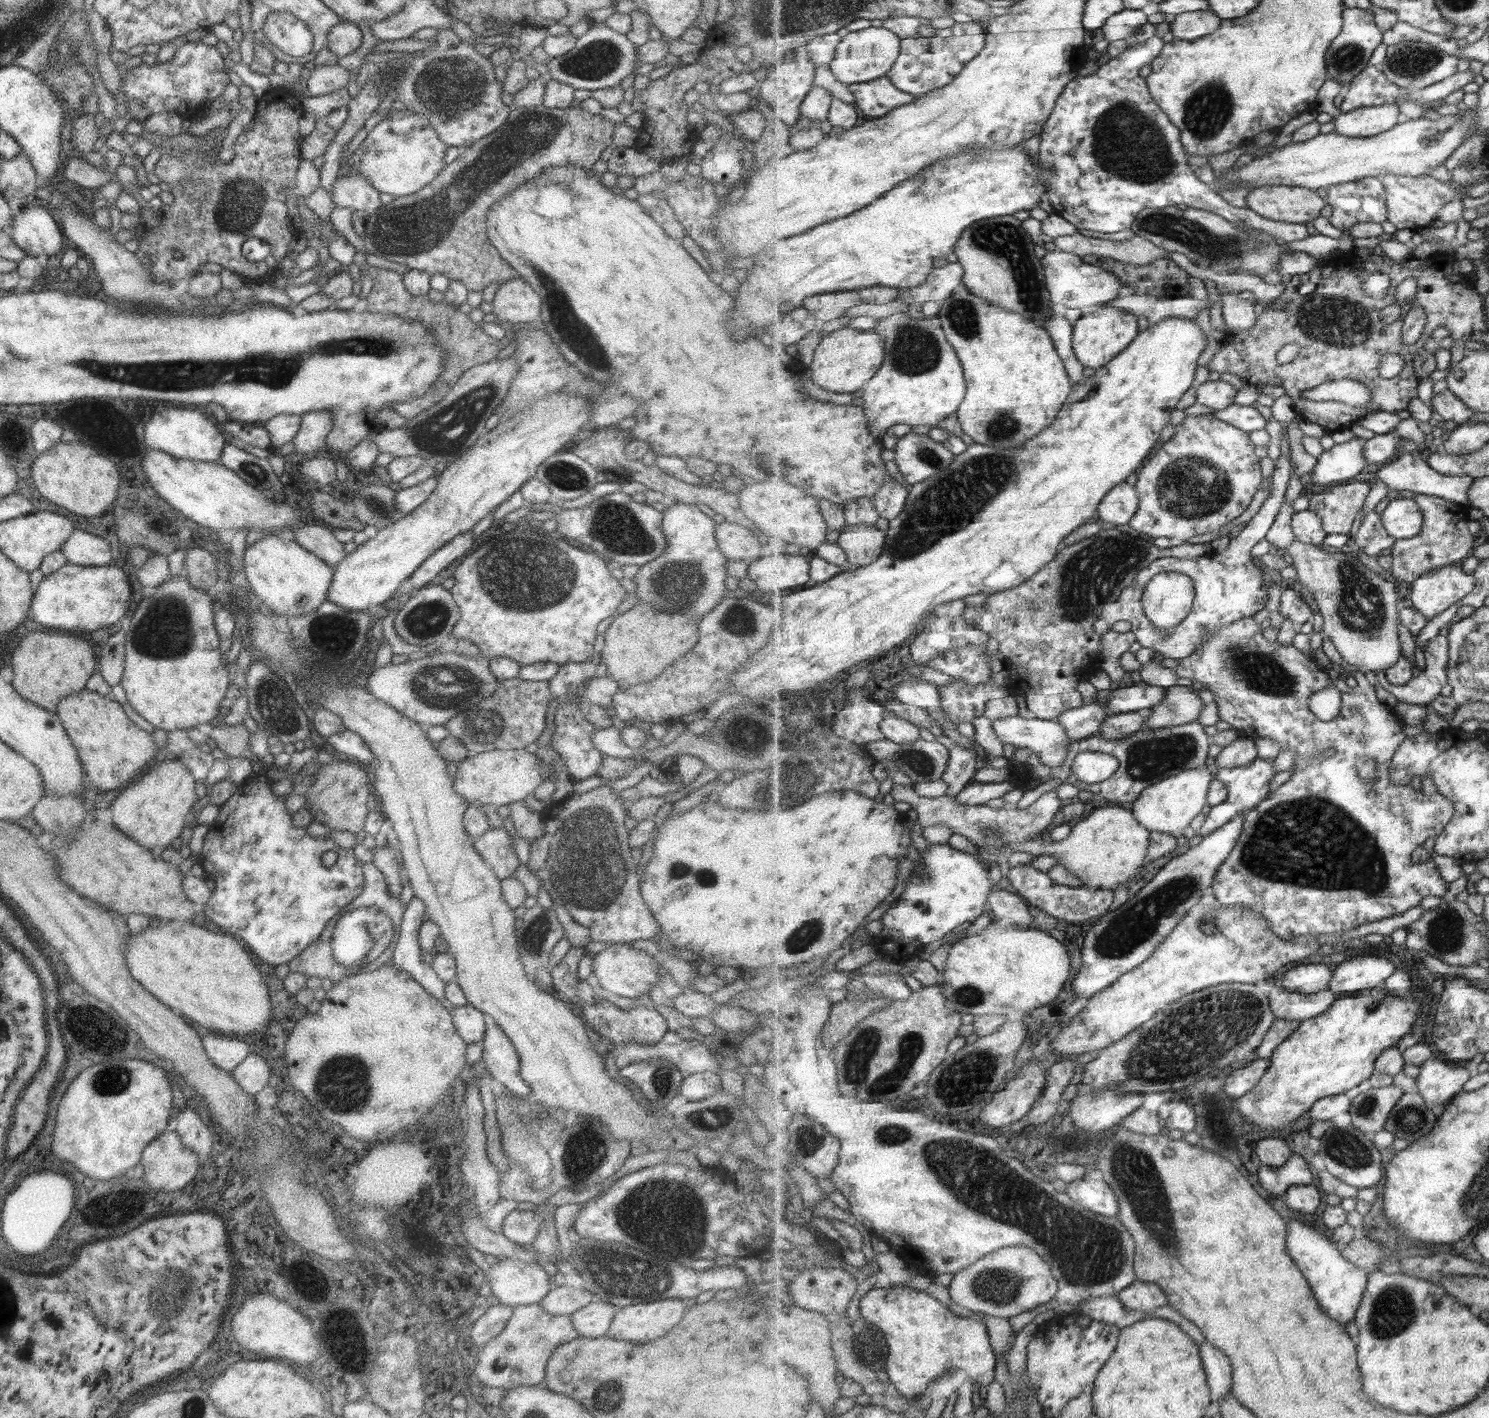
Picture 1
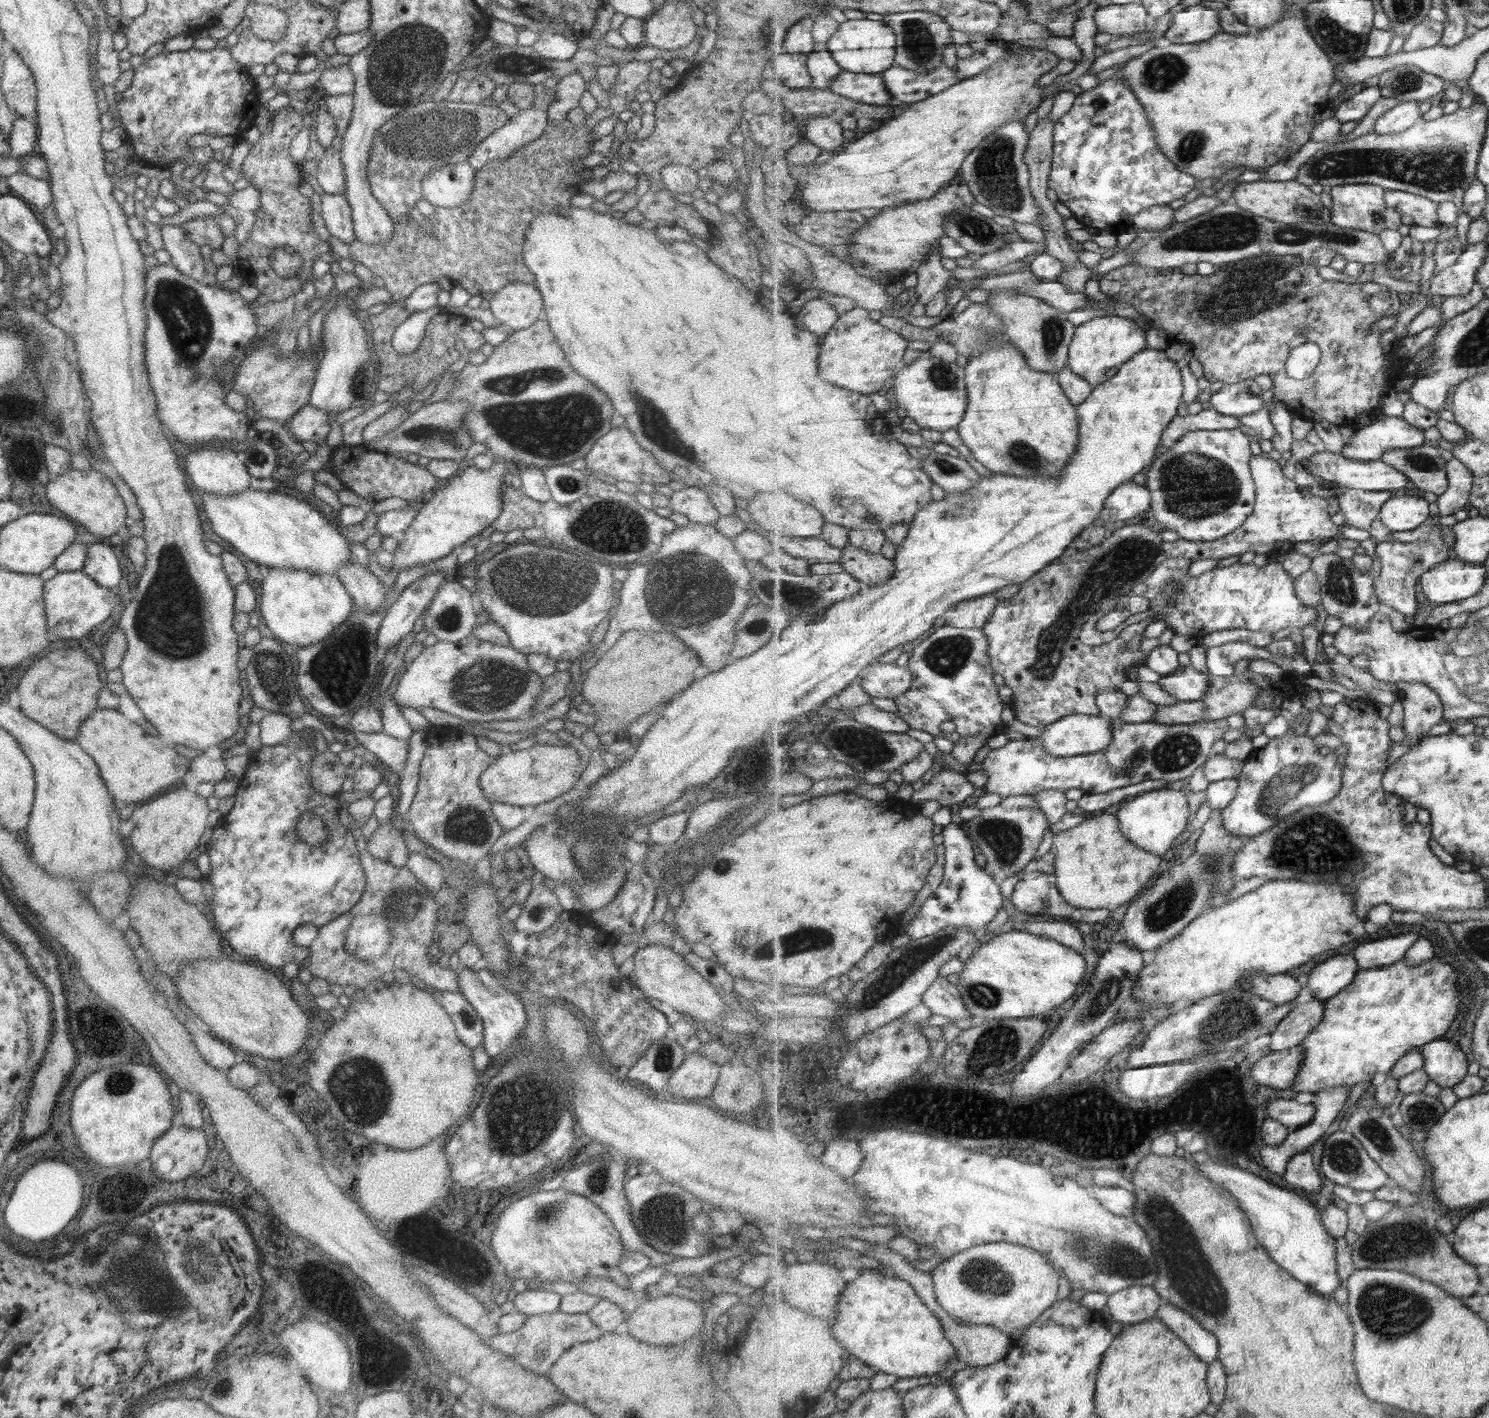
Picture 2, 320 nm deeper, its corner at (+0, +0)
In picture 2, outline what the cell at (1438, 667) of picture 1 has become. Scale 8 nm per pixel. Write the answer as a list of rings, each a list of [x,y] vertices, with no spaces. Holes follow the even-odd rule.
[[[1420,682],[1397,683],[1404,709],[1402,728],[1405,738],[1402,742],[1414,747],[1427,737],[1427,732],[1444,722],[1444,704],[1439,694]]]

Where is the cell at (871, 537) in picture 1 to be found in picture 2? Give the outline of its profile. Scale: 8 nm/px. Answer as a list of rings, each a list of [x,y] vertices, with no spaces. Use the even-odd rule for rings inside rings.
[[[847,544],[842,550],[843,556],[840,563],[865,587],[887,582],[896,572],[894,560],[885,558],[880,553],[869,553],[851,544]]]

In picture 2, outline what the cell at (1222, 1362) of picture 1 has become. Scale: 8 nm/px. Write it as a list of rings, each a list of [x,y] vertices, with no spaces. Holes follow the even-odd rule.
[[[1167,1302],[1160,1308],[1157,1318],[1176,1332],[1201,1360],[1209,1365],[1220,1360],[1220,1341],[1217,1335],[1205,1328],[1200,1320],[1185,1312],[1185,1309]]]

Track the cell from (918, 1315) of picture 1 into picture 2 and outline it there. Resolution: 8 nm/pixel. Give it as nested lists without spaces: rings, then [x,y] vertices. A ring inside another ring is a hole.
[[[859,1269],[859,1275],[847,1285],[837,1303],[832,1323],[832,1335],[851,1354],[872,1366],[878,1372],[893,1374],[897,1378],[933,1376],[947,1370],[947,1364],[959,1360],[956,1346],[945,1336],[942,1320],[921,1300],[913,1285],[897,1276],[878,1269]]]

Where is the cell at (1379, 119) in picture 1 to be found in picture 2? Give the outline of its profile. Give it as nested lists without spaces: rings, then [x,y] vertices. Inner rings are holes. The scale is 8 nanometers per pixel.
[[[1404,100],[1389,112],[1381,115],[1375,125],[1376,132],[1380,135],[1399,134],[1415,126],[1422,121],[1419,103],[1418,100]]]

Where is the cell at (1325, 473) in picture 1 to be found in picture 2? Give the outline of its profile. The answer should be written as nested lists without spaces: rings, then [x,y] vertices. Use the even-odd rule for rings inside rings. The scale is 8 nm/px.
[[[1385,416],[1362,429],[1357,429],[1349,443],[1344,446],[1341,456],[1353,460],[1377,460],[1387,450],[1415,448],[1425,445],[1425,430],[1409,424],[1403,417]]]

